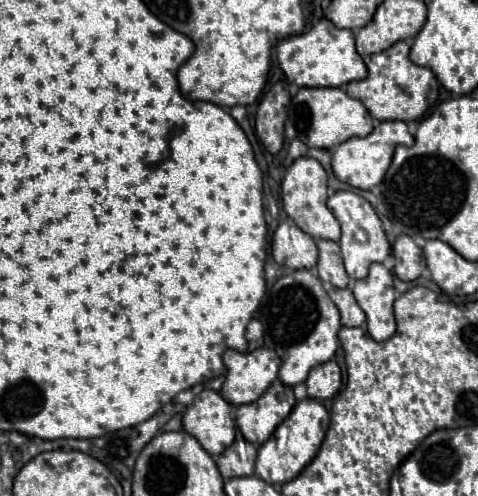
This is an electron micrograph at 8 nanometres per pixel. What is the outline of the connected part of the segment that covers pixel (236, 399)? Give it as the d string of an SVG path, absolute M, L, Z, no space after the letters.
M268 348L254 352L226 350L222 360L226 364L226 377L220 394L234 406L256 402L276 380L280 368L278 354Z

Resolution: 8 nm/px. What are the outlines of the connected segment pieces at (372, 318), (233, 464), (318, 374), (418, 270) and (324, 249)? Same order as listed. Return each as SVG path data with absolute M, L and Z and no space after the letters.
M372 264L370 274L364 280L356 280L352 288L358 306L366 314L368 332L376 342L388 340L396 332L394 322L394 284L392 272L382 264Z
M237 429L234 443L222 454L218 454L214 460L220 468L220 474L224 480L236 478L236 476L252 476L254 474L257 448L242 436Z
M334 360L312 368L308 374L308 380L306 380L308 396L316 398L316 400L332 398L340 390L340 386L342 386L342 374Z
M406 234L396 238L392 256L394 256L394 274L404 282L414 282L426 268L422 248L418 248L414 240Z
M316 240L316 244L320 250L320 258L316 264L320 280L330 282L336 288L346 288L348 286L348 274L346 274L344 264L342 264L342 254L340 254L338 242Z

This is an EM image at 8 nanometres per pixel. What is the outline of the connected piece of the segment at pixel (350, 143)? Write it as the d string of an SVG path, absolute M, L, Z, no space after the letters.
M400 120L380 122L372 130L372 134L368 134L364 138L350 138L350 140L342 142L332 154L332 170L338 180L342 180L354 188L360 188L360 190L370 190L382 182L382 178L392 162L394 148L398 144L412 144L412 142L414 142L414 138L408 132L406 122L400 122Z

